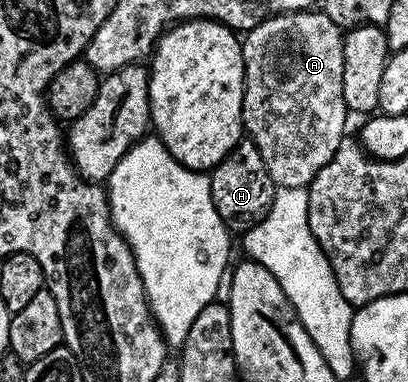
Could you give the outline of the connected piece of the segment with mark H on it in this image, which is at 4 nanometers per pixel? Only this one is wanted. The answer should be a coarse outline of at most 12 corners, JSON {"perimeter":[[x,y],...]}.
{"perimeter":[[249,137],[214,166],[212,201],[229,232],[270,212],[276,188]]}

